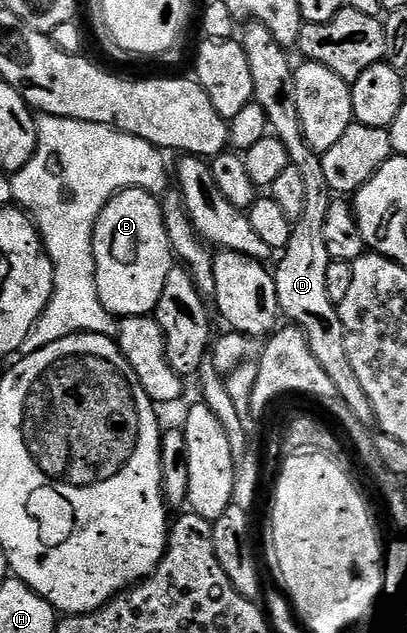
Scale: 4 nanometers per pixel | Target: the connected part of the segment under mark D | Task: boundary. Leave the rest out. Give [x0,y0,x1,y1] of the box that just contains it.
[241,20,375,428]

